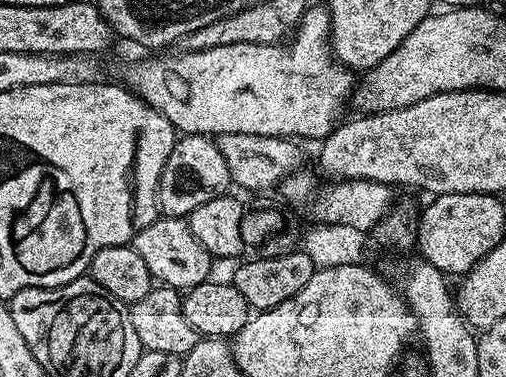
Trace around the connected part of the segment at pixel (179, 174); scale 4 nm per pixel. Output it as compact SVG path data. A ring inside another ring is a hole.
M185 134L177 137L174 148L162 170L162 180L158 188L161 211L170 218L184 218L198 204L206 204L215 198L225 197L228 186L233 185L226 156L222 156L220 143L215 137L206 134Z

